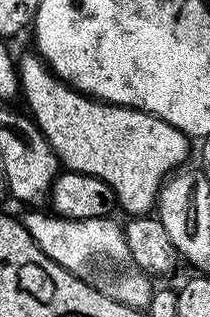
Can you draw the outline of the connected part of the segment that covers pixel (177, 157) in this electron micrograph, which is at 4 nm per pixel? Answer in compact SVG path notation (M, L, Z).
M36 54L20 57L17 60L17 73L21 79L21 96L29 107L28 115L53 147L58 161L70 172L91 174L107 182L107 186L115 190L120 211L129 212L125 214L130 217L150 215L157 203L157 196L161 193L162 184L188 161L185 159L189 156L190 137L181 129L163 122L149 112L140 112L138 108L124 108L118 104L107 104L104 100L84 96L49 71L49 65Z

